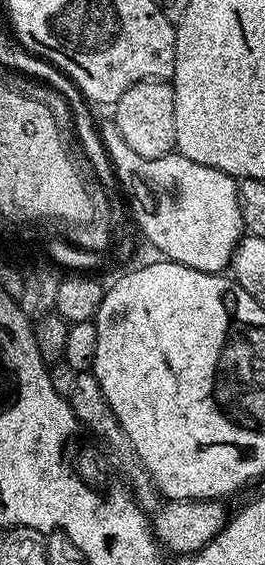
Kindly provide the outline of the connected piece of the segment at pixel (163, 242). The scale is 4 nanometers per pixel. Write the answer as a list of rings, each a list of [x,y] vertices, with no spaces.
[[[111,119],[104,123],[103,129],[101,128],[101,136],[122,192],[128,198],[132,197],[129,209],[133,214],[134,224],[138,232],[143,237],[147,236],[148,243],[159,252],[156,254],[162,255],[166,260],[181,263],[185,267],[193,267],[197,271],[222,274],[230,266],[235,255],[235,247],[245,233],[236,178],[213,167],[193,163],[193,159],[185,159],[182,155],[168,156],[165,163],[162,160],[145,159],[137,155],[133,147],[129,147],[125,135],[121,135],[118,124]]]

